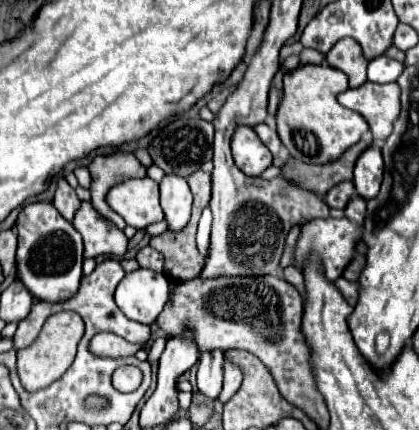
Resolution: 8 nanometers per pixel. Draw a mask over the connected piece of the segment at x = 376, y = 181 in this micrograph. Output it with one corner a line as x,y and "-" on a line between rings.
372,143
356,161
354,167
354,187
360,197
366,201
376,197
380,191
382,183
382,173
384,173
384,161
382,161
382,151
376,143

